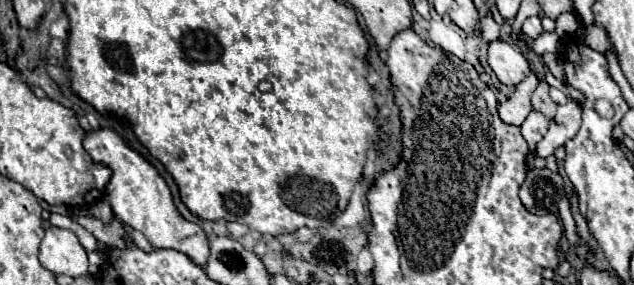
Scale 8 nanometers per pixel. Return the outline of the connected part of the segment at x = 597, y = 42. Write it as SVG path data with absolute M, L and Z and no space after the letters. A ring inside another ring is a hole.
M591 24L591 26L583 28L583 36L585 36L583 42L585 42L589 48L593 48L593 50L597 50L597 52L601 52L601 54L607 54L607 52L611 50L611 42L609 42L607 32L605 32L603 26Z

